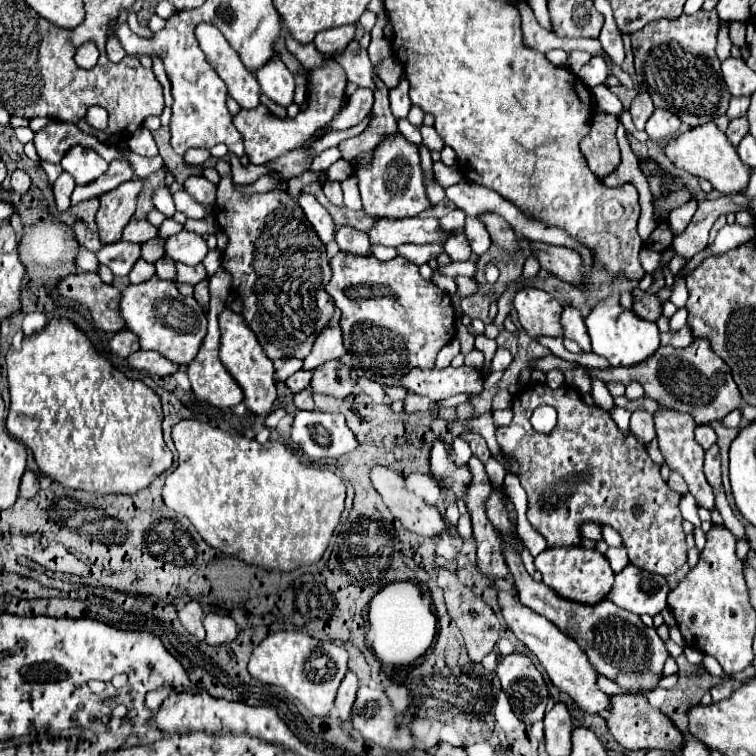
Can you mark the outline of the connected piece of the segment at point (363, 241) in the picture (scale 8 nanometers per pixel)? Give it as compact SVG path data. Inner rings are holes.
M338 227L336 229L336 243L340 251L358 253L358 255L372 255L368 237L362 237L360 231L350 227Z

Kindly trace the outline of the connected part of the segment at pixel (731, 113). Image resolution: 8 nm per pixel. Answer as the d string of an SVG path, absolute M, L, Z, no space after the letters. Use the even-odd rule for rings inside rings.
M734 97L730 101L730 107L728 107L726 115L730 117L730 121L736 119L736 117L742 117L742 115L746 115L748 105L750 105L750 97Z

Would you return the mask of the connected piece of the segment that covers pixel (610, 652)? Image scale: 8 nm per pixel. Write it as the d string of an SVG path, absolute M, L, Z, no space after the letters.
M494 491L490 493L490 497L486 499L486 515L490 519L490 523L494 525L498 537L502 539L502 549L506 551L506 565L512 573L514 585L518 589L518 597L520 603L534 609L538 615L546 617L548 621L552 621L564 635L572 637L588 655L588 659L592 661L592 665L596 667L598 673L618 673L614 675L614 683L618 683L622 689L654 689L656 683L662 677L662 667L664 661L668 659L668 651L664 647L664 641L658 637L654 627L646 627L638 615L620 609L618 605L614 605L612 601L604 599L598 605L580 605L580 603L572 603L568 599L560 599L552 589L548 589L544 583L536 583L528 571L524 569L524 565L520 565L520 555L514 553L514 547L510 545L510 537L516 539L516 523L510 519L508 509L504 505L502 499L502 491Z

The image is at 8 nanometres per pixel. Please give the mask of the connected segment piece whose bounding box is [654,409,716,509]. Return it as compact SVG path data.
M660 409L654 413L654 423L656 423L656 433L658 433L658 443L660 449L664 453L666 463L670 465L670 469L678 471L686 483L688 483L688 491L696 497L698 505L704 509L716 509L714 505L714 493L712 487L708 485L704 473L702 473L702 461L704 461L704 449L700 449L700 445L694 439L694 419L688 413L678 413L678 411L670 411L670 409Z

